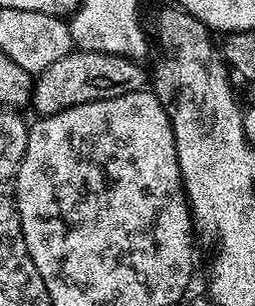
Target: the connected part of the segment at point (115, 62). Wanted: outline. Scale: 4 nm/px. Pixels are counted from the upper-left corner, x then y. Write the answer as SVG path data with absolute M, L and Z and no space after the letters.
M69 52L61 59L57 59L57 63L45 67L45 71L41 71L34 78L30 108L35 108L36 114L48 117L62 109L77 107L81 103L93 103L97 99L136 93L149 81L148 70L146 73L139 65L142 64L138 60L108 53Z

